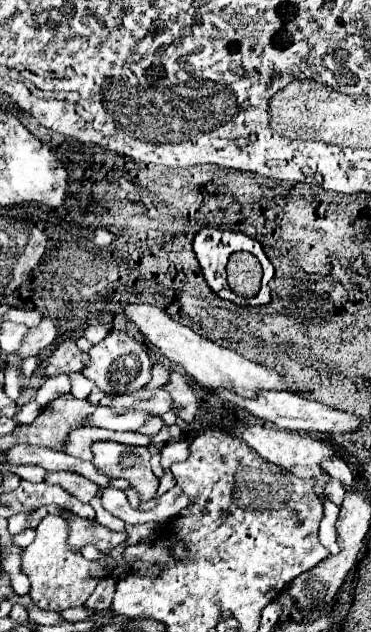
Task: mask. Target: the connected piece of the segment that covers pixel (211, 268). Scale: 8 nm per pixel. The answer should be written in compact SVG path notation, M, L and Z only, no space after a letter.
M204 227L204 229L194 237L194 253L196 253L196 259L198 259L198 263L200 263L200 269L202 269L204 281L208 283L210 291L216 293L220 299L232 301L232 303L238 305L238 307L246 307L246 305L252 305L250 299L244 299L244 297L238 297L236 293L232 293L232 289L228 287L226 277L224 277L224 265L226 265L228 257L230 257L232 253L240 251L240 249L244 249L244 251L252 253L254 257L258 257L258 261L262 263L262 269L264 269L262 289L260 289L260 295L258 295L256 301L270 301L270 287L268 287L268 281L274 277L274 267L272 267L272 263L268 261L268 257L264 255L264 251L262 251L262 247L260 247L258 241L250 239L250 237L244 235L244 233L234 233L234 231L226 231L226 229L218 229L218 227Z

